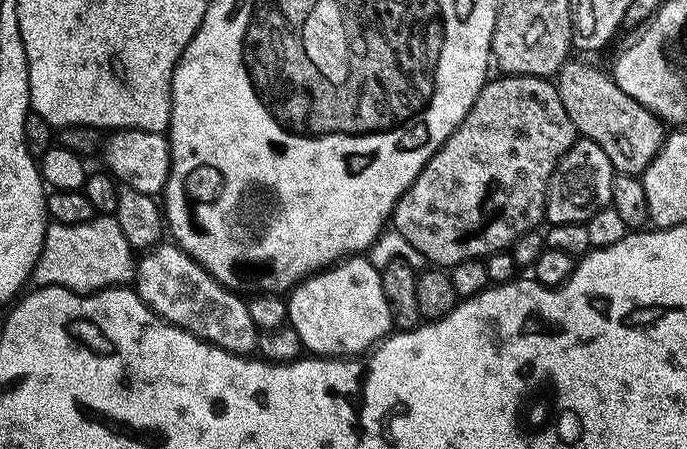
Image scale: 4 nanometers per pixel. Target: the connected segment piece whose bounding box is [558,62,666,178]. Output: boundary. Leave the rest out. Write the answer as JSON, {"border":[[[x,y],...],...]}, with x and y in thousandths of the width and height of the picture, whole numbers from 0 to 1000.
{"border":[[[822,143],[812,165],[812,194],[818,232],[824,236],[824,249],[830,254],[840,296],[849,310],[876,325],[876,334],[882,334],[882,352],[888,352],[904,394],[936,394],[937,381],[967,332],[967,269],[940,245],[940,236],[923,227],[923,218],[905,203],[886,163],[884,169],[876,154],[866,151],[862,143]]]}

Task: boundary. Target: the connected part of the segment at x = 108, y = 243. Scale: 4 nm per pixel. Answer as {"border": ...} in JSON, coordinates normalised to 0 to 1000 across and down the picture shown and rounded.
{"border":[[[141,486],[125,503],[77,497],[67,521],[48,621],[57,639],[93,641],[116,657],[138,657],[160,641],[191,635],[199,595],[194,552],[167,486]]]}

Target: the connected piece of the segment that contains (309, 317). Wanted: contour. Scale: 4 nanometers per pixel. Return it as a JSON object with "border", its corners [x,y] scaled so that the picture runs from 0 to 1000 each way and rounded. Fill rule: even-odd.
{"border":[[[528,568],[448,617],[425,644],[418,673],[421,724],[460,797],[524,797],[574,739],[557,612]]]}

